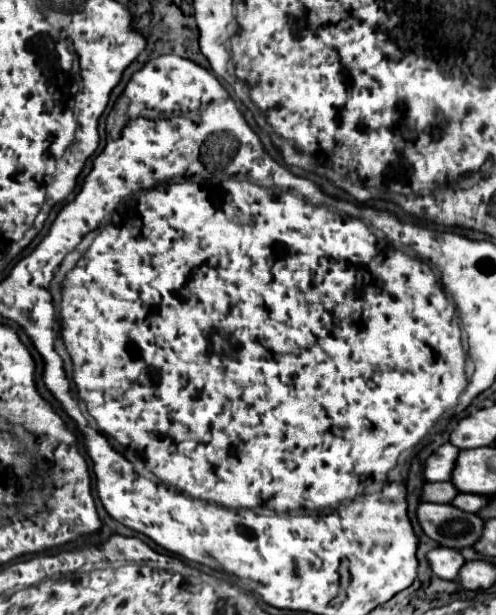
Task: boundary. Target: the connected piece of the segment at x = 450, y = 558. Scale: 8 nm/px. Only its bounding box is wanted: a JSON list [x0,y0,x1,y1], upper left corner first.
[427,546,465,580]

